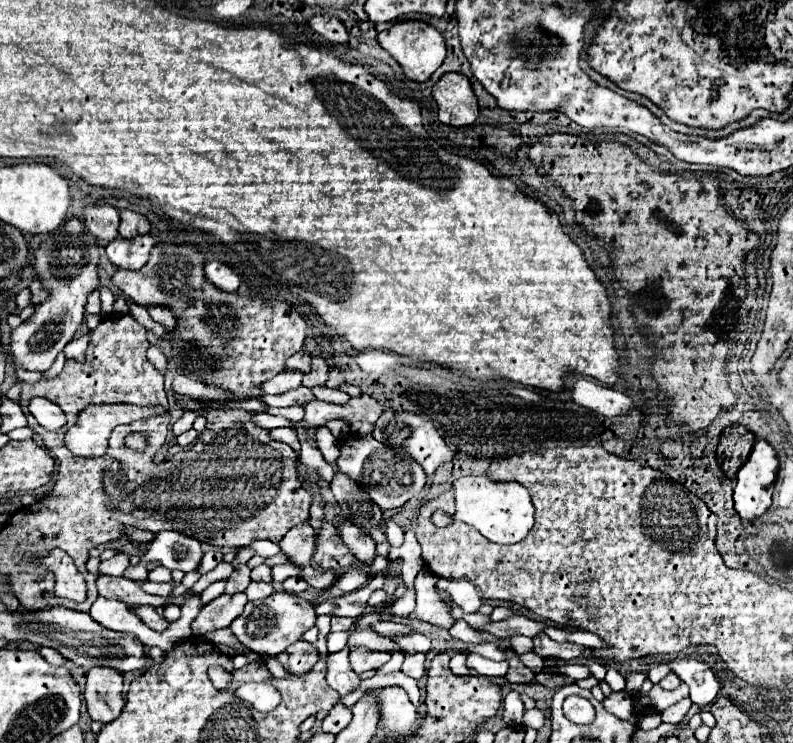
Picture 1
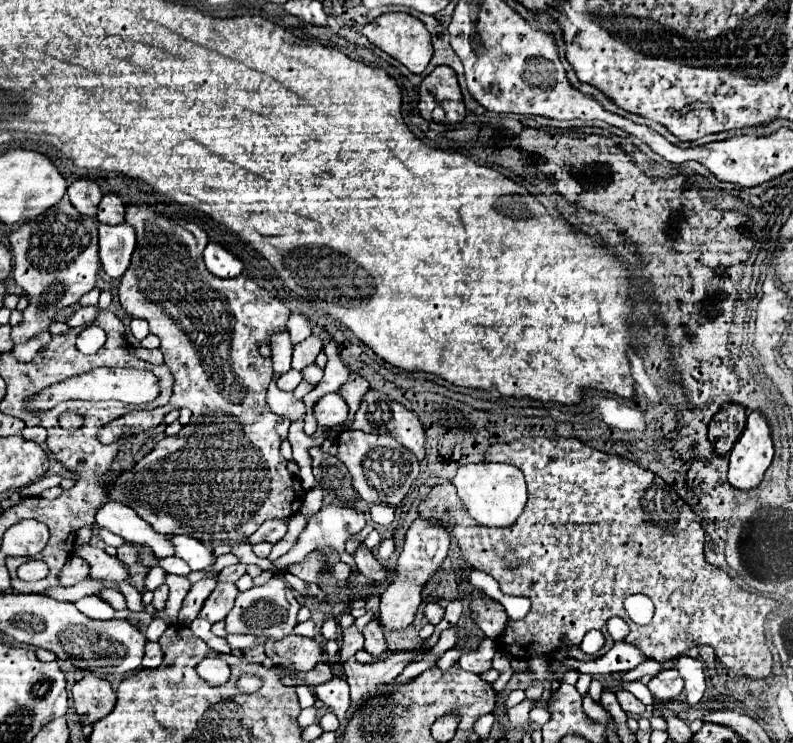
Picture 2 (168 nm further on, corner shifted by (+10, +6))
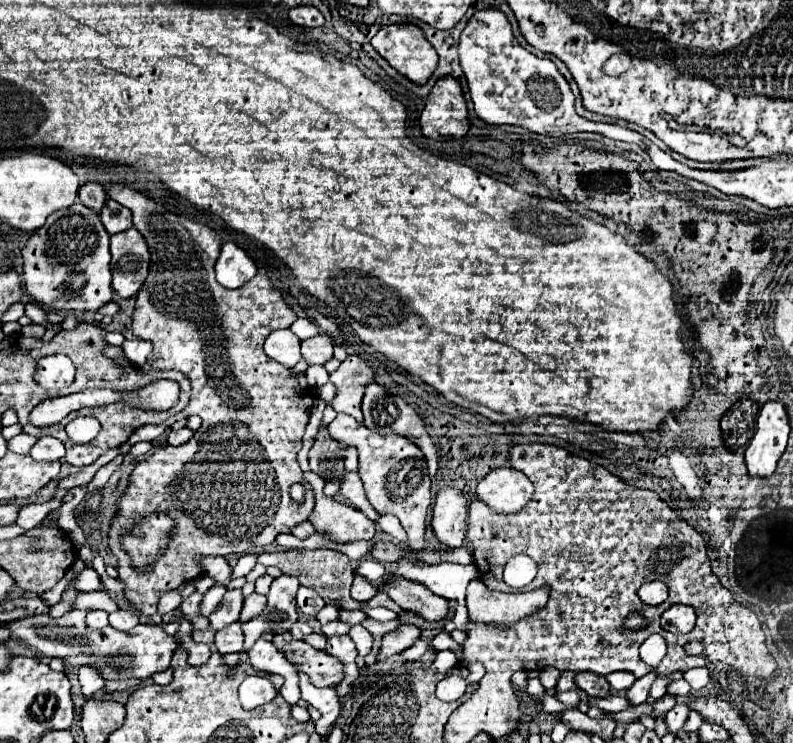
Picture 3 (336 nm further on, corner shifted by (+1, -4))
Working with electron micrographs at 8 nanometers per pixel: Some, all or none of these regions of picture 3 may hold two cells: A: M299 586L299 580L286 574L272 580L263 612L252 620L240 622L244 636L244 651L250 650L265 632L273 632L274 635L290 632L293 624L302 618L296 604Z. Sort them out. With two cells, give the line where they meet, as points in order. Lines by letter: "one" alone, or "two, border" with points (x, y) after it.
A: one

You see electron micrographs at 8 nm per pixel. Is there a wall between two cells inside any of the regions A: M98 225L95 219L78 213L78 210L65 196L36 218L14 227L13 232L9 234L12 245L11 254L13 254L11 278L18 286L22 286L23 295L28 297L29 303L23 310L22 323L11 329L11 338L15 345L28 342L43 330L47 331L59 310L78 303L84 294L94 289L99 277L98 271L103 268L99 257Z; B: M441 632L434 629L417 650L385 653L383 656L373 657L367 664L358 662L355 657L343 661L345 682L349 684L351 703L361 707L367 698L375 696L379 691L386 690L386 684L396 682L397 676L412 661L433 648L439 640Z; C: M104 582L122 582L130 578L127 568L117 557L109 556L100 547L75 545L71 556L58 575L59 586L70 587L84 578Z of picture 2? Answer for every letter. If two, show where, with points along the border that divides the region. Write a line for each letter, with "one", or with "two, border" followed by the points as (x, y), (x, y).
A: one
B: one
C: two, border (71, 555), (79, 556), (88, 565), (88, 577)

